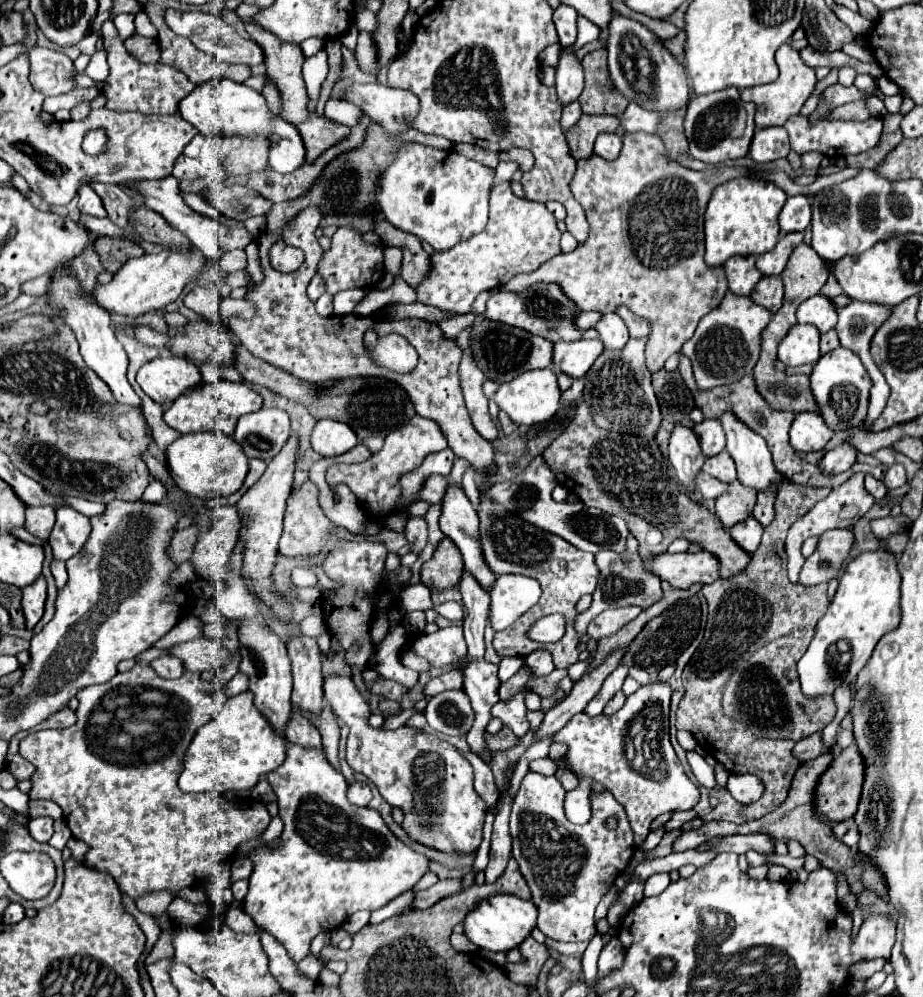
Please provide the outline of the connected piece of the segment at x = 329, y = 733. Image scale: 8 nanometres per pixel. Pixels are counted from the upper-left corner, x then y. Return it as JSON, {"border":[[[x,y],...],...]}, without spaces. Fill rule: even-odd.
{"border":[[[325,706],[325,710],[321,712],[319,718],[313,720],[313,724],[319,728],[321,736],[323,736],[323,750],[325,750],[325,758],[339,768],[339,760],[337,760],[337,744],[339,744],[339,726],[335,720],[335,714],[331,712],[329,706]]]}

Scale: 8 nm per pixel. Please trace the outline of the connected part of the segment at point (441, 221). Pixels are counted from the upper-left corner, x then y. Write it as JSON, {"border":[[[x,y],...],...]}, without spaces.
{"border":[[[397,142],[395,160],[383,172],[377,202],[393,226],[415,234],[435,250],[447,250],[485,230],[493,178],[493,168],[469,160],[455,150],[439,150],[419,142]]]}

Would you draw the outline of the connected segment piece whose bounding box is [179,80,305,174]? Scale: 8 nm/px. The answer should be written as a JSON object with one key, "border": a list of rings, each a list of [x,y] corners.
{"border":[[[213,80],[197,86],[187,98],[179,104],[179,114],[193,124],[203,136],[243,136],[257,138],[265,136],[269,142],[269,168],[279,174],[289,174],[305,162],[305,146],[299,138],[295,126],[283,120],[279,114],[273,114],[267,106],[267,100],[261,92],[235,84],[231,80]]]}

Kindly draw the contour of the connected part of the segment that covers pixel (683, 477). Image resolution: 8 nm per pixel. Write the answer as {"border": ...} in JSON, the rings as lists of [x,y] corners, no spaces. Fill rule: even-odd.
{"border":[[[675,424],[671,438],[669,438],[669,462],[675,468],[677,478],[685,484],[685,488],[691,492],[697,492],[693,480],[701,472],[705,456],[691,428],[683,424]]]}

